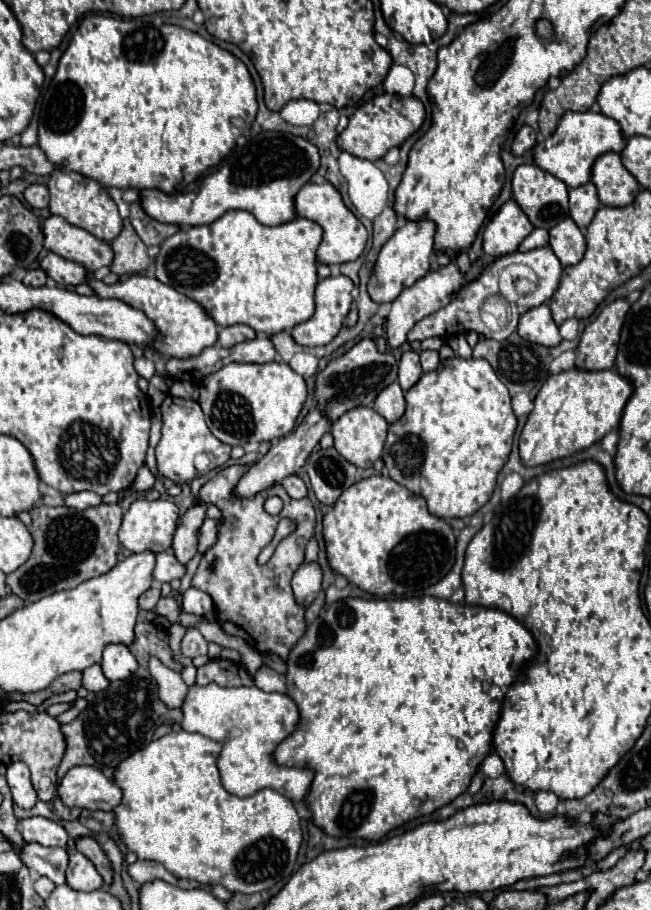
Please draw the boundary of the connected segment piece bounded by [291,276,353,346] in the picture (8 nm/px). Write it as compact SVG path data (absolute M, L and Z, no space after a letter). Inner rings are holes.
M329 276L329 278L319 280L317 288L315 288L315 314L307 322L301 322L291 330L293 340L301 346L325 346L325 344L329 344L337 336L337 332L341 330L341 326L349 314L349 308L353 302L351 290L353 290L353 282L347 276L337 276L337 278Z

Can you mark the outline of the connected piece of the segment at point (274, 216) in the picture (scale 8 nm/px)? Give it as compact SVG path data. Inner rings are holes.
M261 132L223 158L219 168L209 172L195 192L167 194L161 190L139 190L147 216L163 224L201 226L211 224L227 210L247 210L263 226L279 226L295 218L293 196L309 182L319 168L317 148L301 136L285 132Z

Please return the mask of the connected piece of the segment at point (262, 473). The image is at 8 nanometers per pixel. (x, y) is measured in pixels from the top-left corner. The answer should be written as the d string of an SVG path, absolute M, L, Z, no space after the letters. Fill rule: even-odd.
M311 410L311 412L305 416L305 420L297 426L297 430L289 434L291 438L283 436L277 444L273 444L273 446L269 448L269 452L267 452L259 462L255 462L255 464L241 476L241 480L239 480L237 486L233 488L233 494L239 496L239 498L253 498L253 496L257 496L261 490L267 490L267 488L271 488L273 484L281 484L283 478L295 474L295 472L305 464L307 456L309 456L311 450L319 444L321 436L323 436L325 432L329 432L329 420L327 420L325 416L321 416L319 410Z

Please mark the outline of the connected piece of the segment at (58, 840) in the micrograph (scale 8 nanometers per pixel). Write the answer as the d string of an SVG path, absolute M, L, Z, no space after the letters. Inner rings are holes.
M33 816L33 818L19 820L19 824L25 842L37 842L41 846L61 846L61 848L65 848L67 844L65 828L49 818Z

